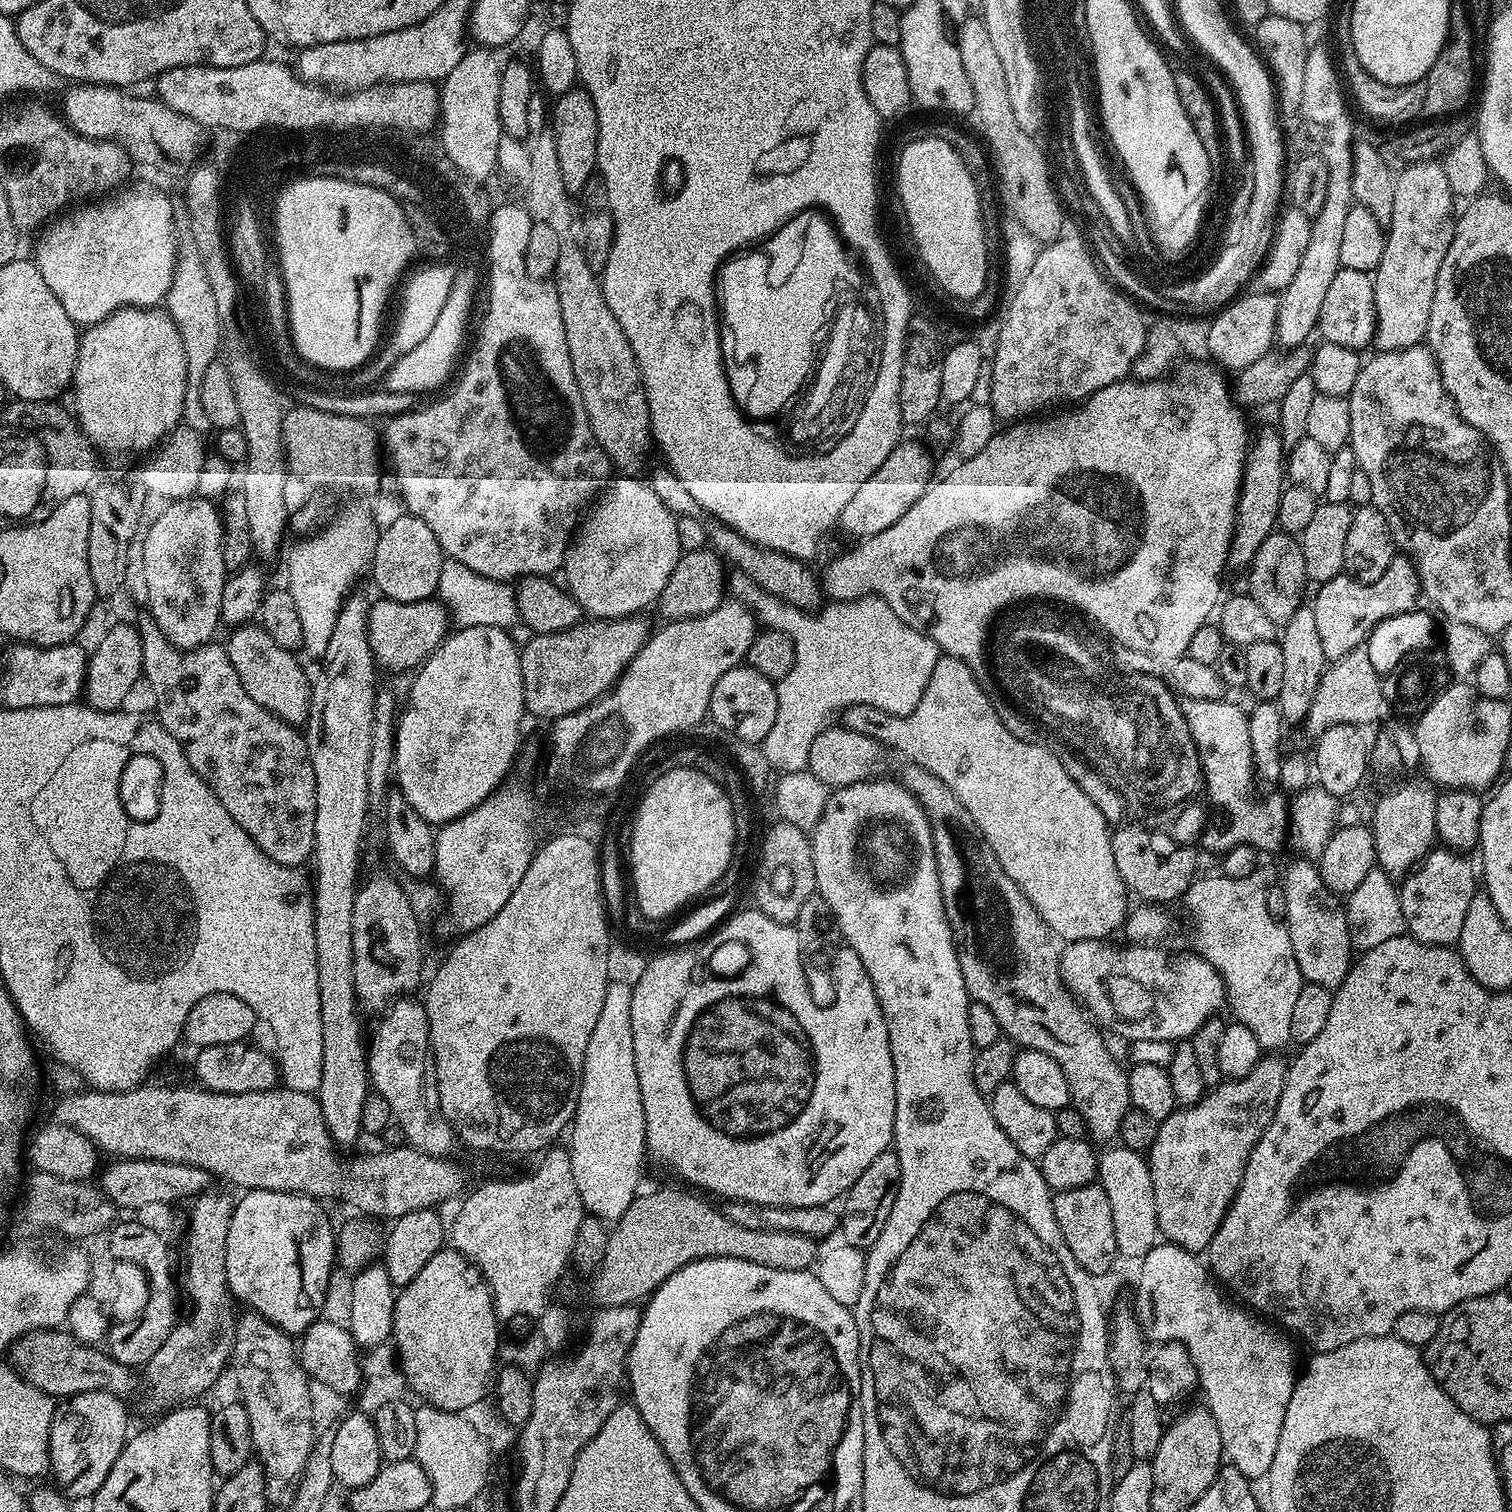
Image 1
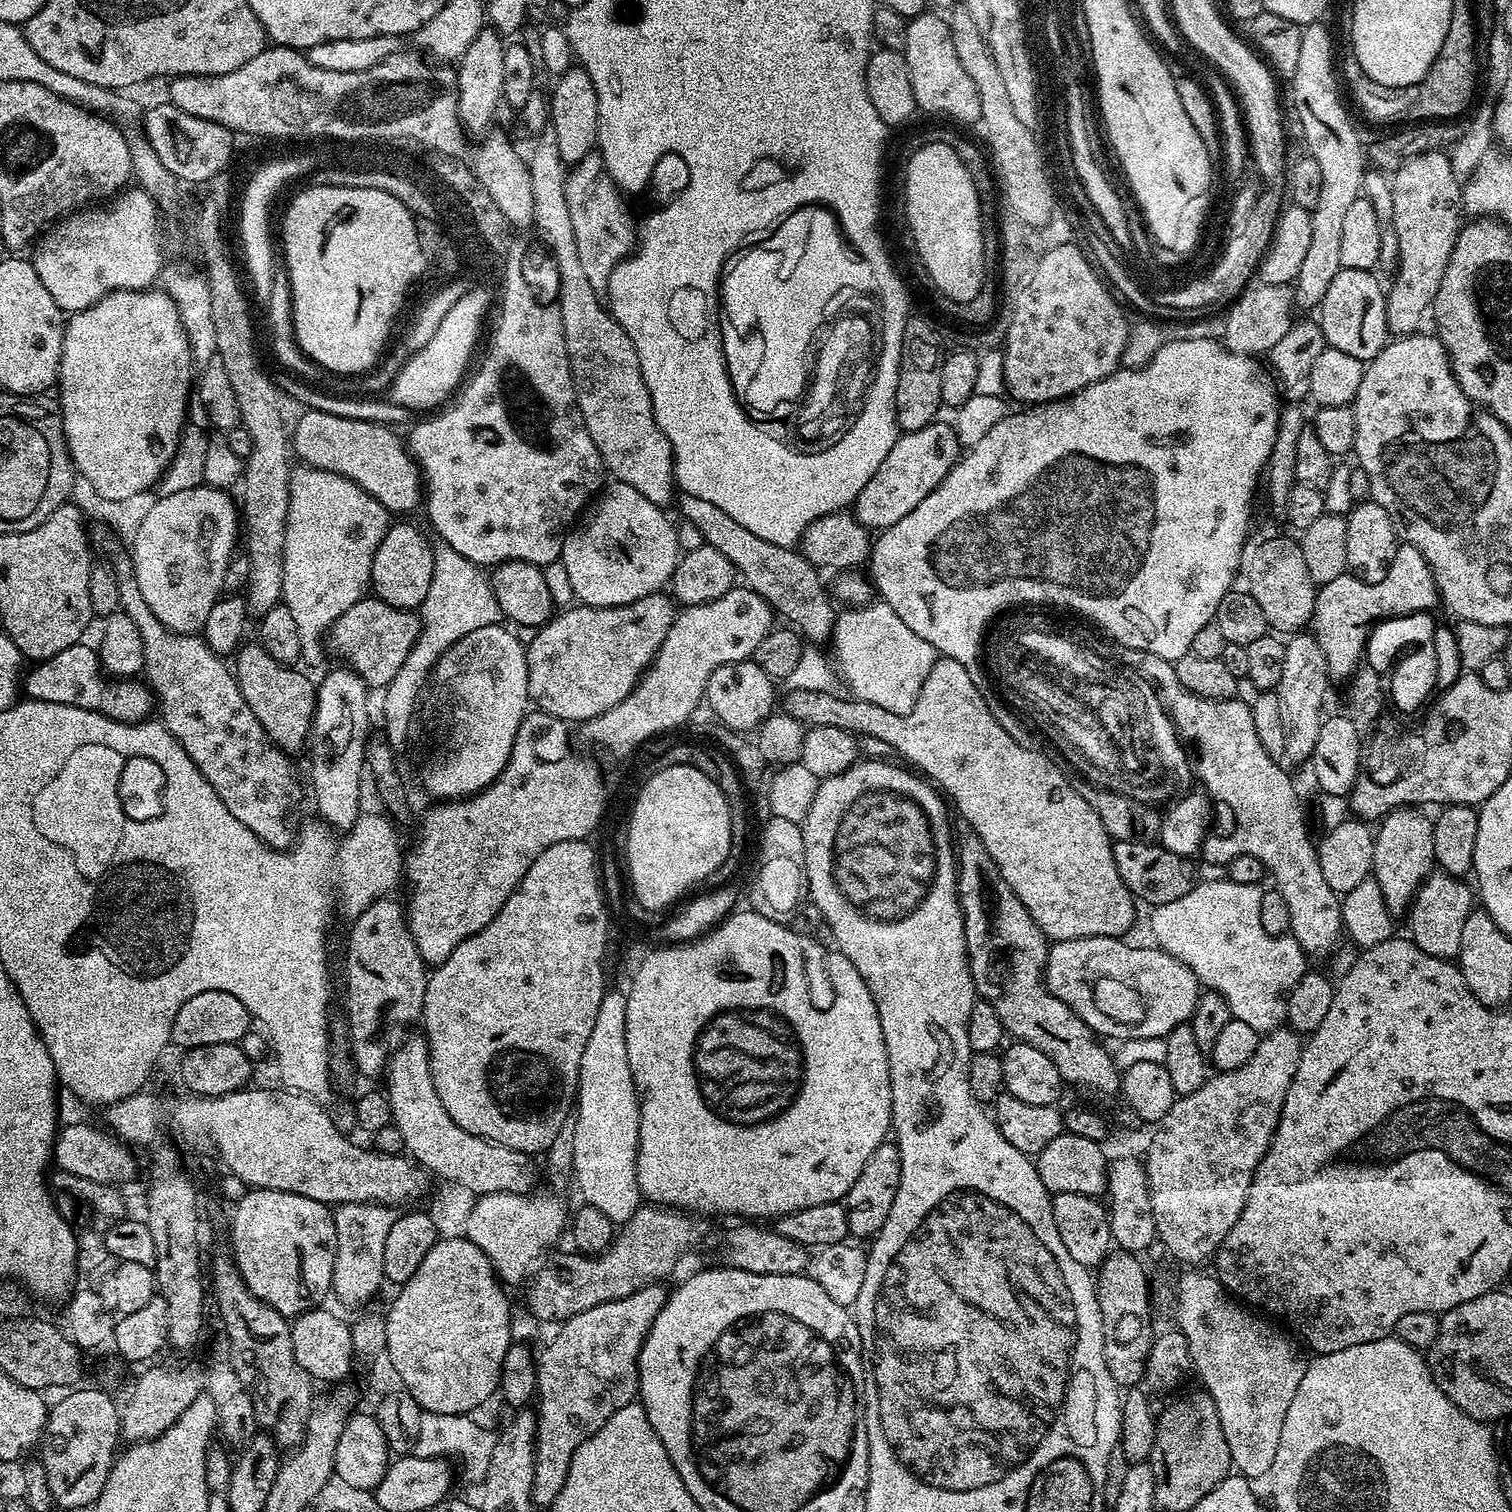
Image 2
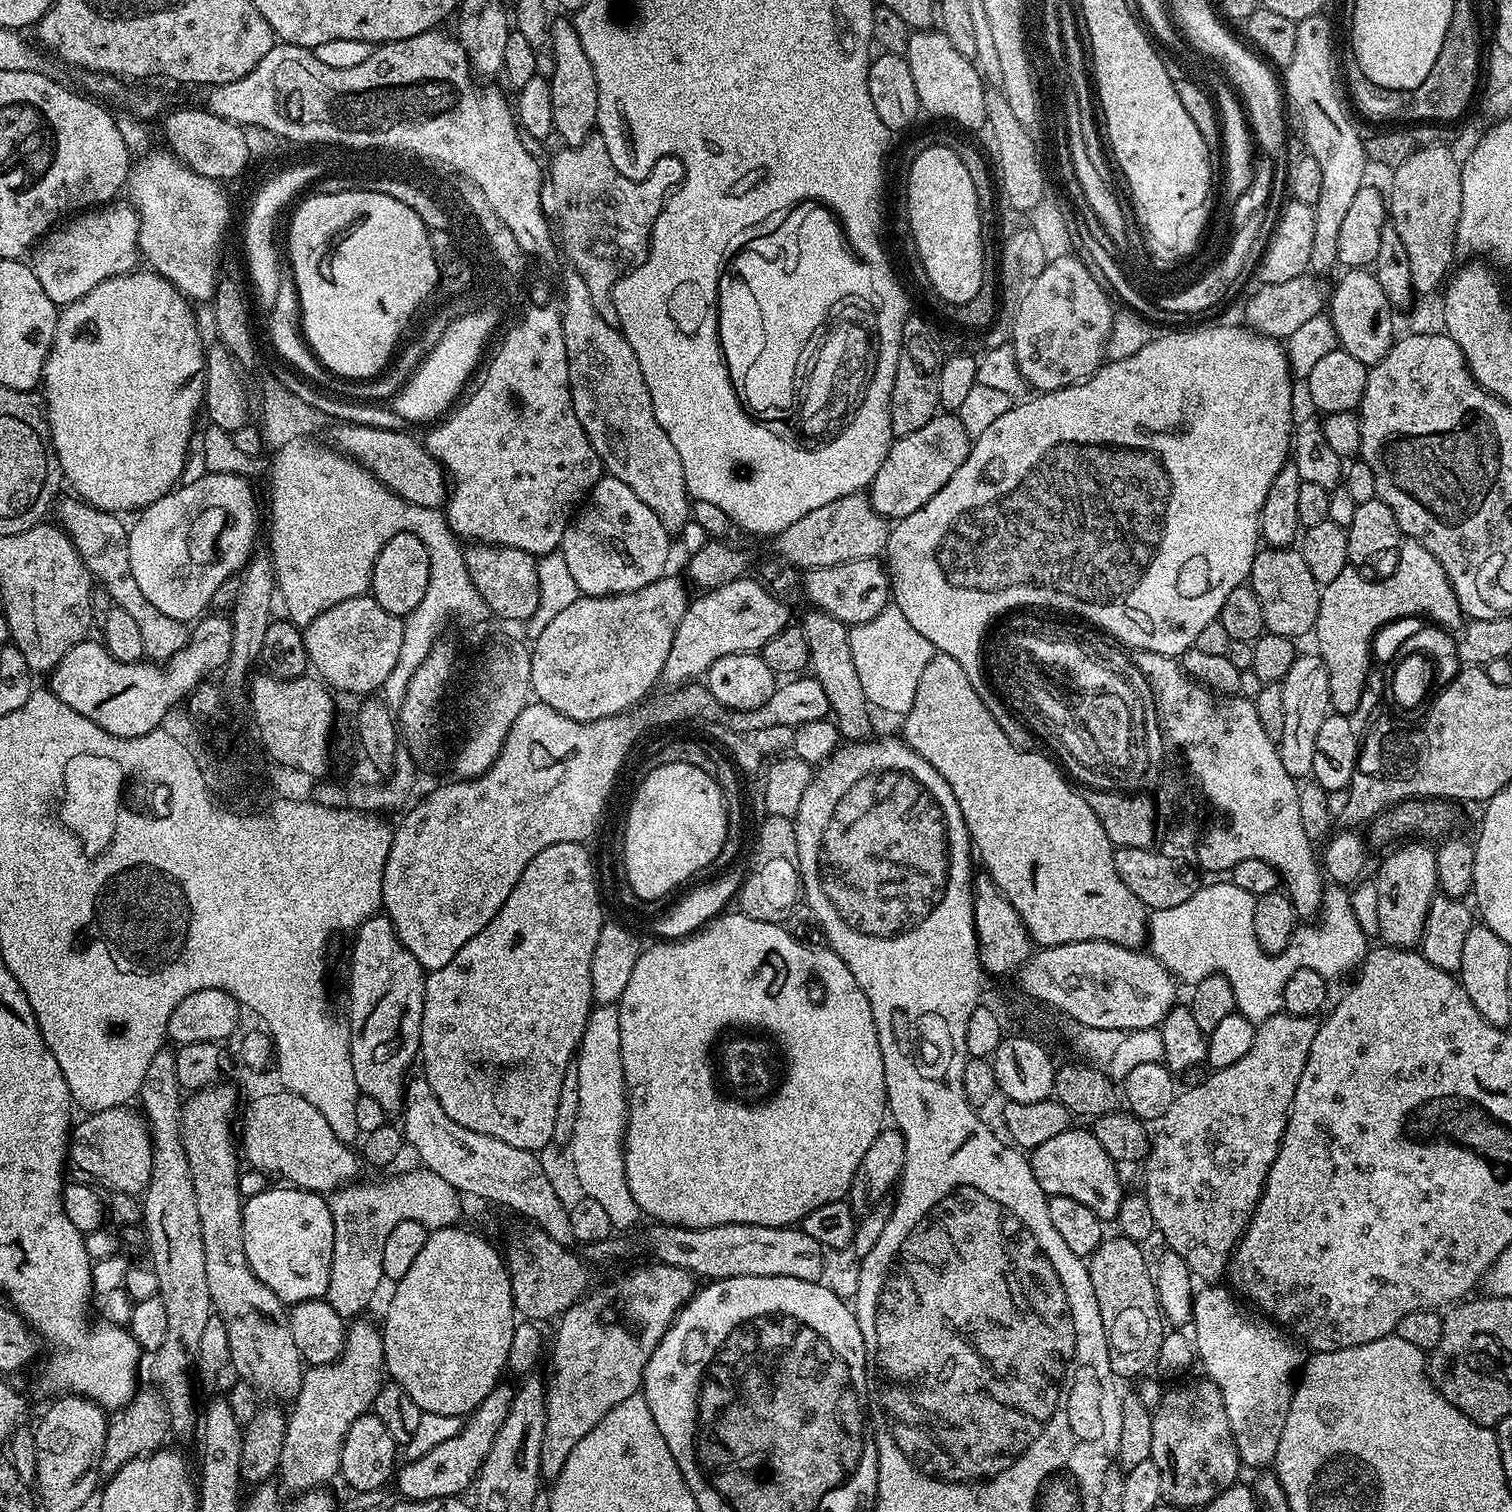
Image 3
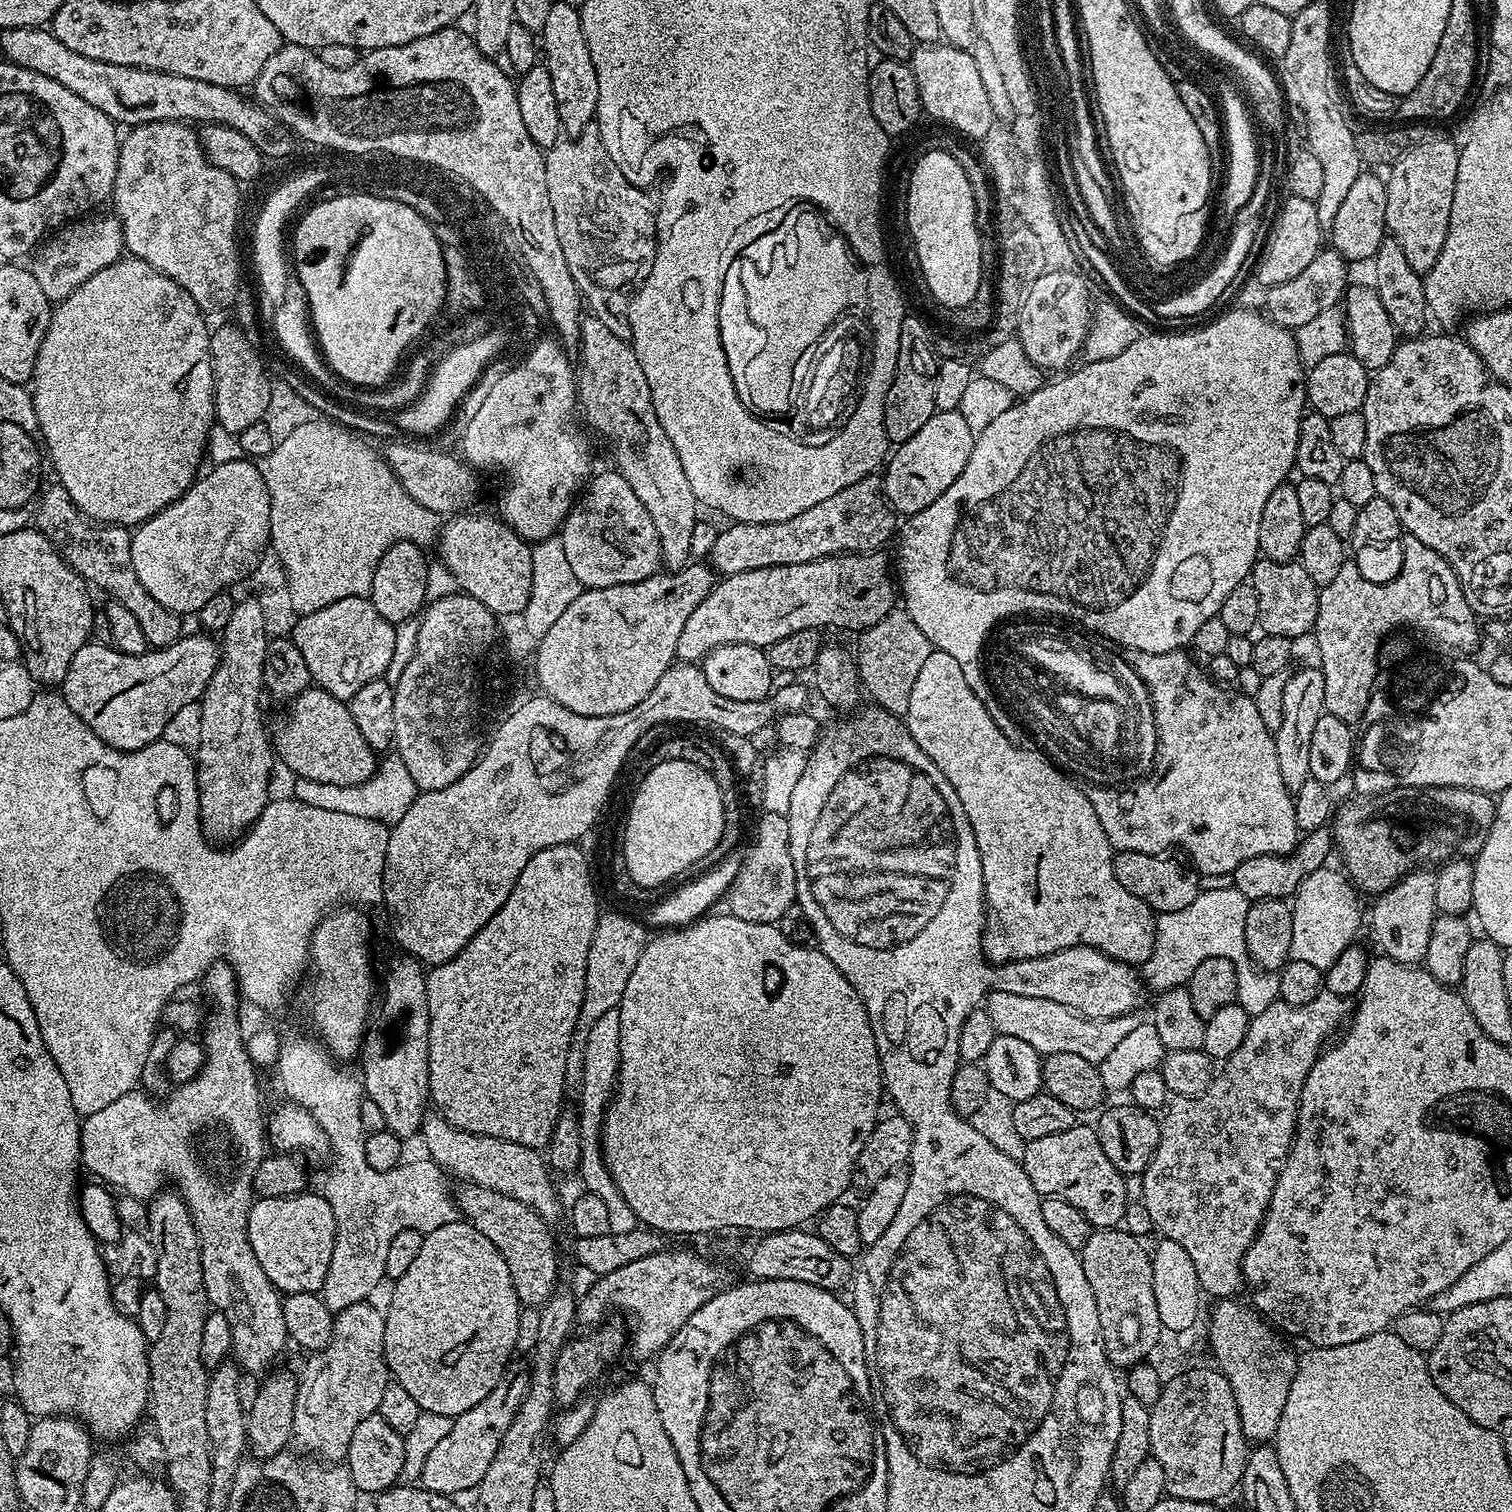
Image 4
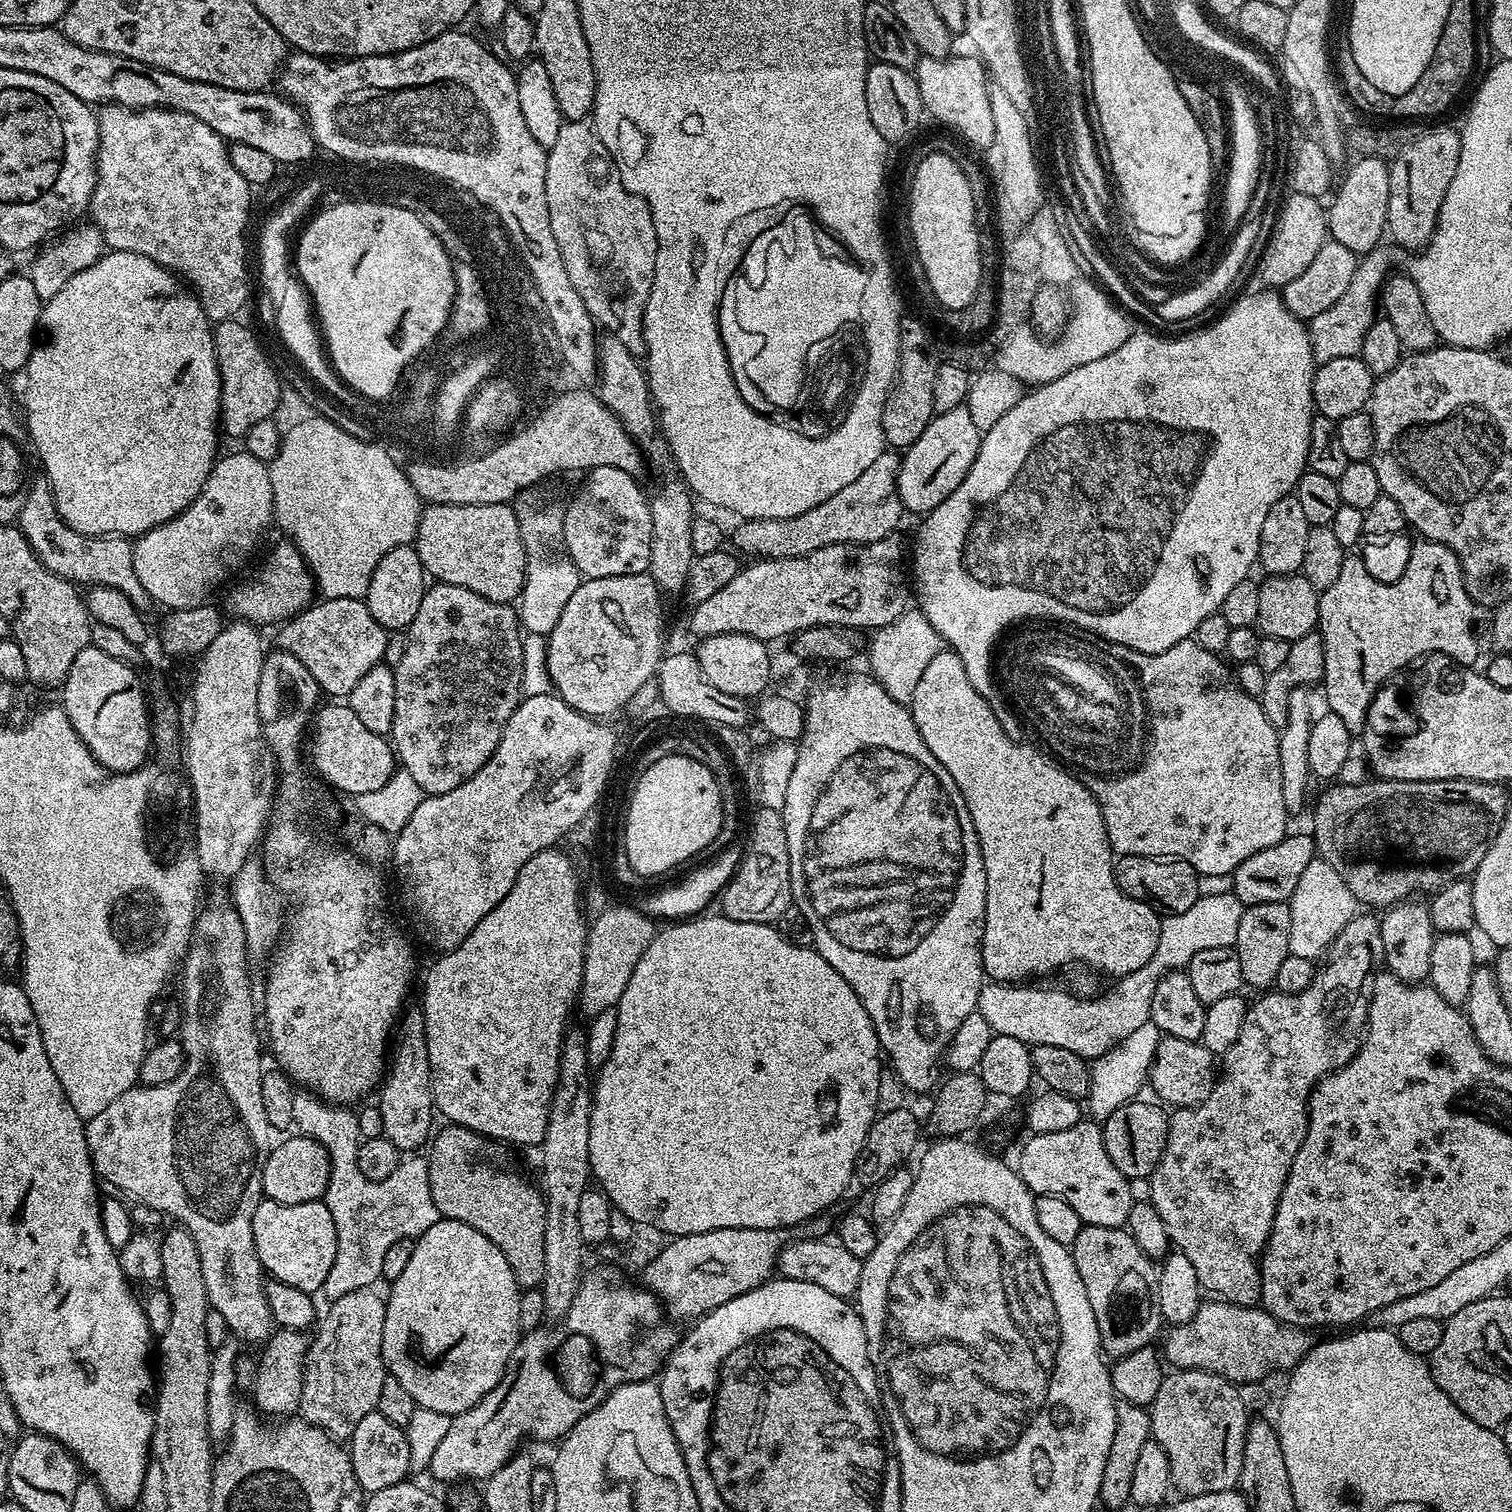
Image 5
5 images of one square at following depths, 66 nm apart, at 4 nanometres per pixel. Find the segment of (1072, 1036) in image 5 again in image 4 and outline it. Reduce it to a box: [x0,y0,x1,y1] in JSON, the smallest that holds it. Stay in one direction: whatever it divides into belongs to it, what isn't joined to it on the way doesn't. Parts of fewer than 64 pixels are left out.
[986,887,1280,1066]

